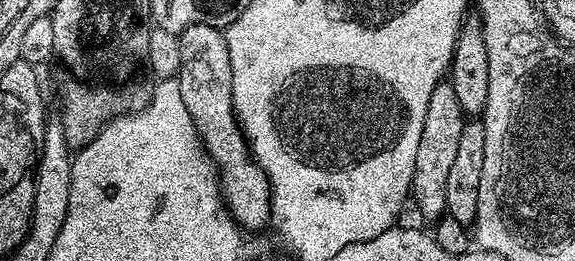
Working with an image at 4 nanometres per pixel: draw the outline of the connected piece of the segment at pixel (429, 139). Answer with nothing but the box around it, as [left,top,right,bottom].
[410,84,466,220]

